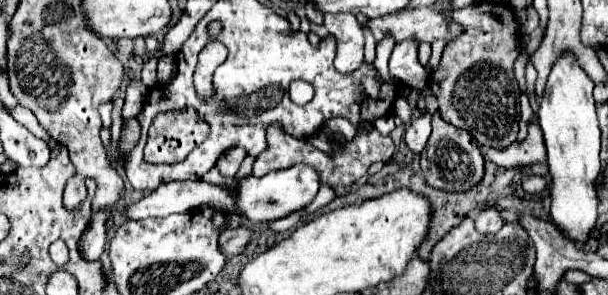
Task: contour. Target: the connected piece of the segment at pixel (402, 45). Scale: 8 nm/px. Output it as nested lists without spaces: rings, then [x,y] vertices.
[[[403,40],[399,44],[395,44],[391,60],[389,60],[389,72],[391,76],[407,86],[415,86],[415,88],[425,88],[429,74],[425,72],[425,68],[419,62],[419,40]]]

